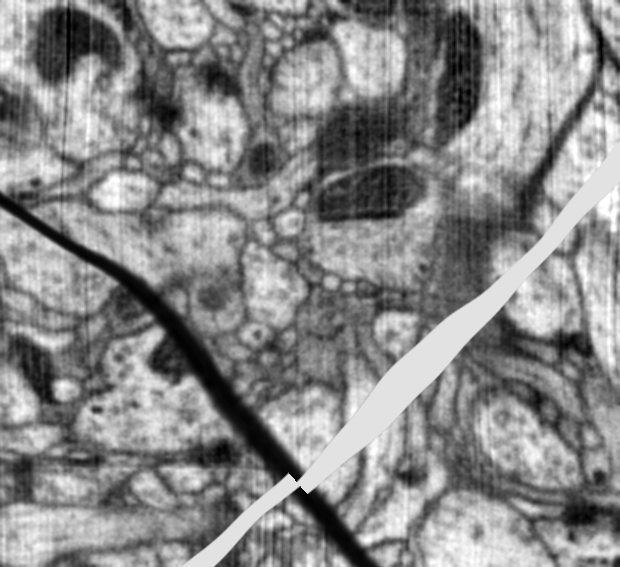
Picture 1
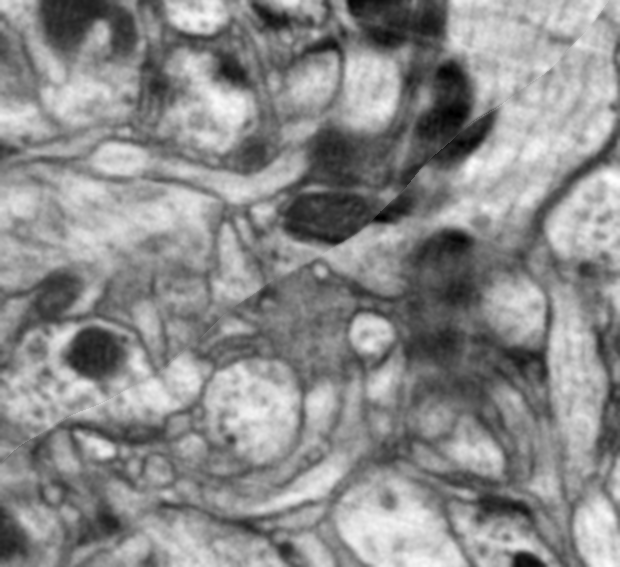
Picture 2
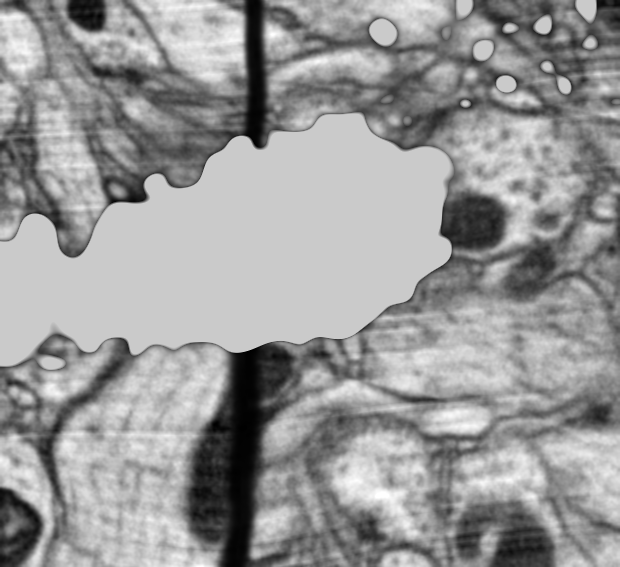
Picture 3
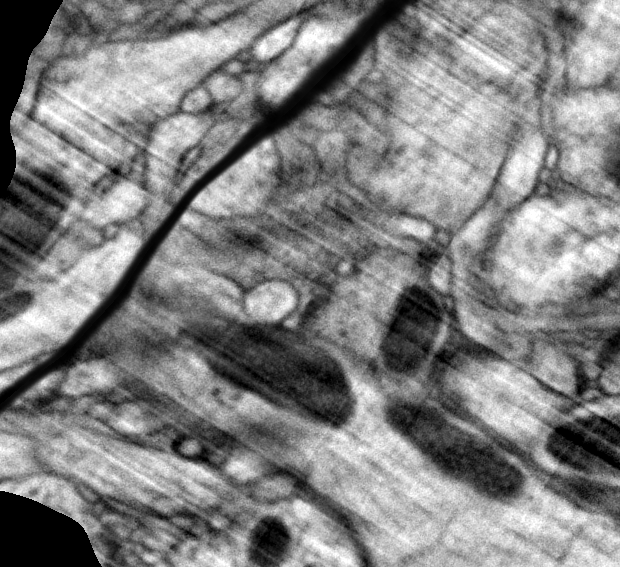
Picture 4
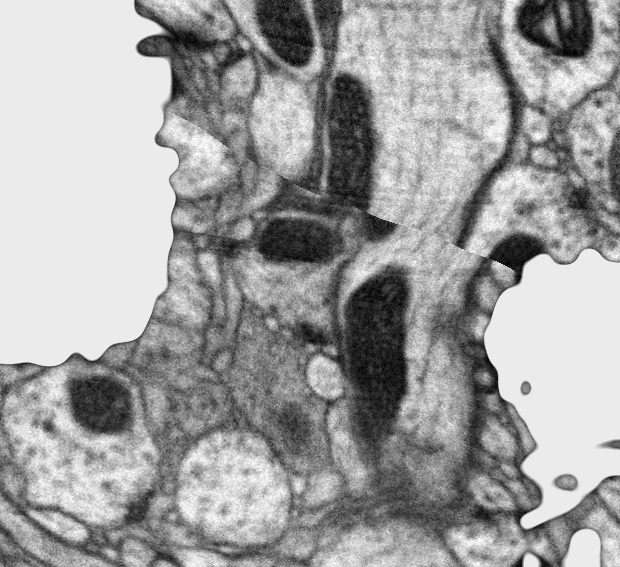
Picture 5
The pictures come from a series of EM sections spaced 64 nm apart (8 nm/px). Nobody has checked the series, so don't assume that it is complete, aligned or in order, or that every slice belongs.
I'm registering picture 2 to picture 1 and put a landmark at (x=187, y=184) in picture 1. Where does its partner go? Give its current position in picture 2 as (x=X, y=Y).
(x=177, y=157)

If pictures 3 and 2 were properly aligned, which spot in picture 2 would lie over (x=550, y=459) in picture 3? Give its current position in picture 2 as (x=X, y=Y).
(x=35, y=114)

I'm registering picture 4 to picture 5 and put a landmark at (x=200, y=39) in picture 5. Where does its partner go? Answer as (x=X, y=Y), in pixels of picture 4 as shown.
(x=609, y=356)

